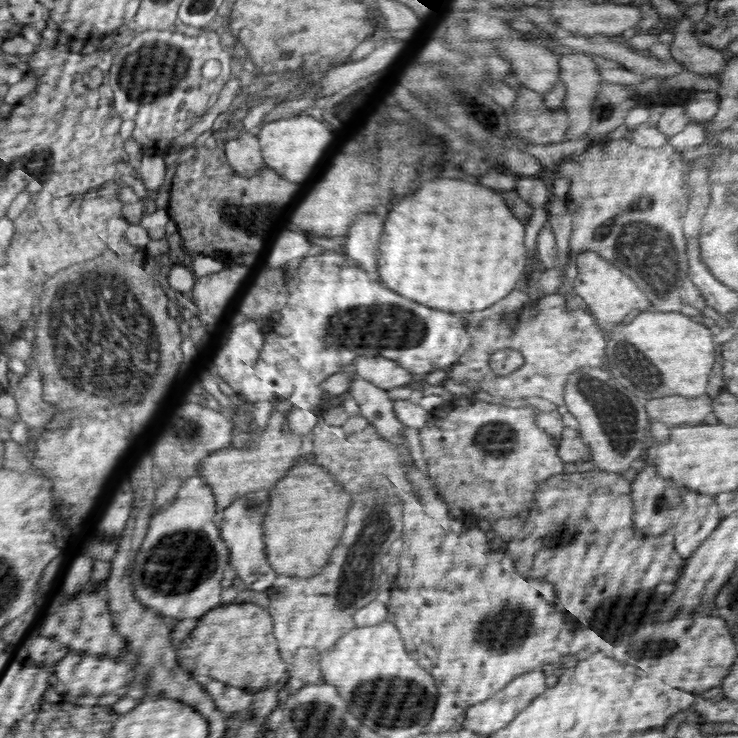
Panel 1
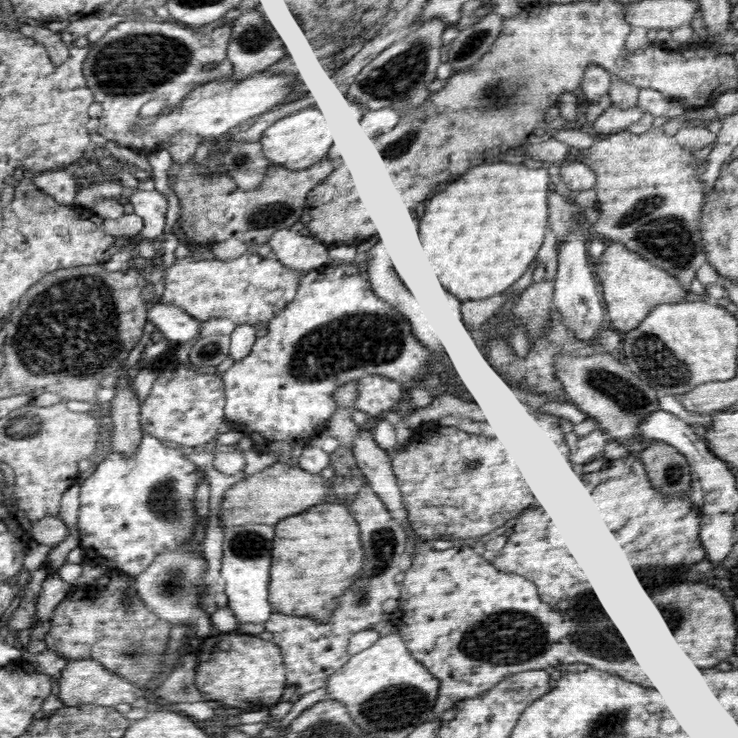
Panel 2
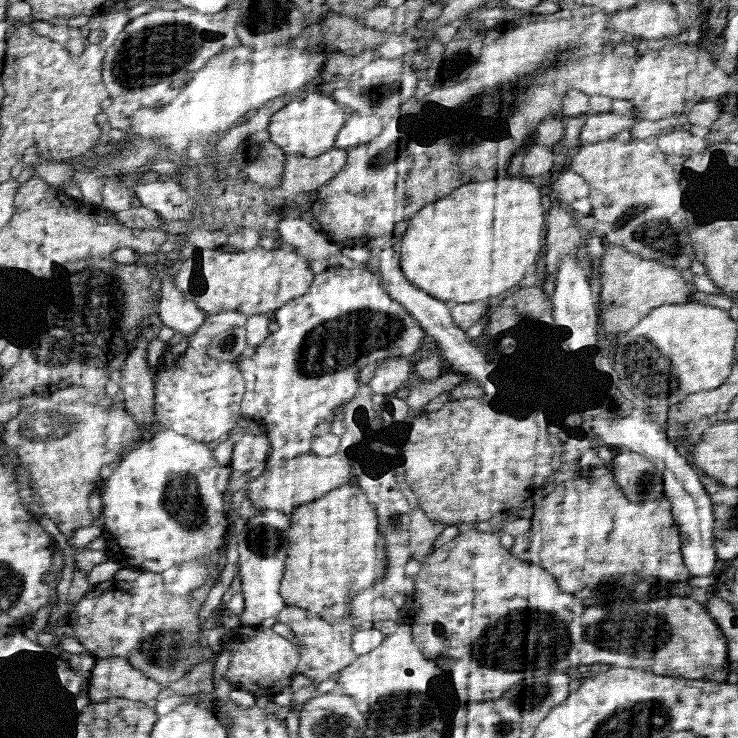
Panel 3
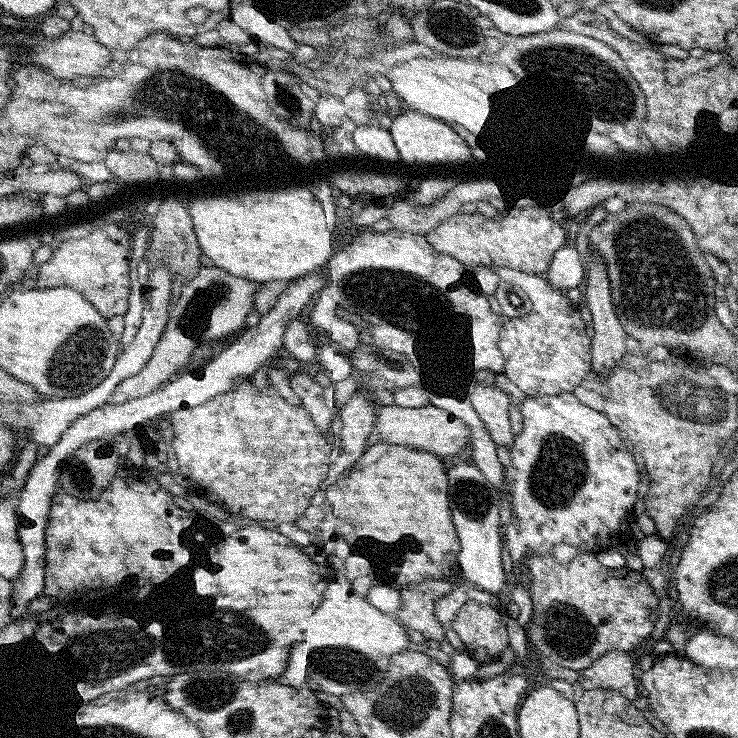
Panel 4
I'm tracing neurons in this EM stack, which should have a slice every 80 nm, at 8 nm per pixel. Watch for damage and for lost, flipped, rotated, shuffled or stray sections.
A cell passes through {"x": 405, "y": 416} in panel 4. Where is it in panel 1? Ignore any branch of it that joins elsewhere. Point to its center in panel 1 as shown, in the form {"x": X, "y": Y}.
{"x": 238, "y": 471}

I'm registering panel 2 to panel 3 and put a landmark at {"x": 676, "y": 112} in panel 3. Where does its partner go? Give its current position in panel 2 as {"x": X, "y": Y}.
{"x": 701, "y": 106}

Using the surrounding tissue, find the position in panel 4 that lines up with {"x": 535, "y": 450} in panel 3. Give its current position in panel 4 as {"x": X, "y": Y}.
{"x": 192, "y": 451}

